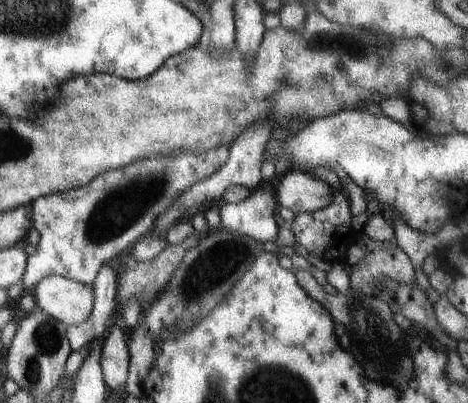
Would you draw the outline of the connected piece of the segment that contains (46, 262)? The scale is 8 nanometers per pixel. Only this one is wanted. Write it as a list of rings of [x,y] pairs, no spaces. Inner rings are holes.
[[[218,146],[204,154],[188,154],[176,151],[171,156],[159,159],[136,161],[133,165],[109,170],[94,177],[86,186],[73,188],[63,193],[37,198],[29,205],[32,227],[40,233],[36,252],[28,257],[26,272],[19,284],[23,291],[32,292],[44,278],[60,275],[94,288],[99,268],[109,259],[132,249],[136,241],[151,231],[157,217],[172,205],[174,197],[188,189],[196,181],[212,176],[229,157],[227,146]]]

